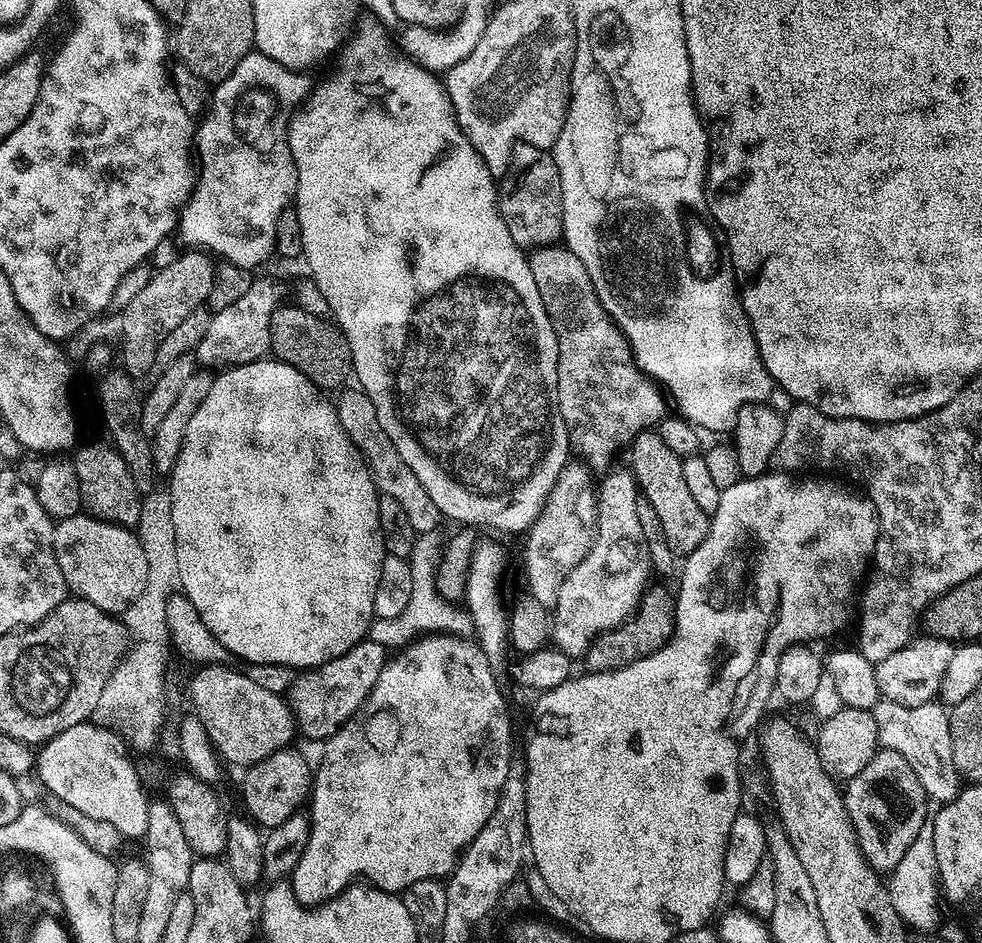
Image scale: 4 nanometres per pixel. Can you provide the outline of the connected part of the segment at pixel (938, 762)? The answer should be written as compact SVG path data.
M882 698L871 713L878 727L881 747L892 749L905 758L931 801L938 804L952 801L962 790L962 777L954 766L947 709L935 701L914 708Z

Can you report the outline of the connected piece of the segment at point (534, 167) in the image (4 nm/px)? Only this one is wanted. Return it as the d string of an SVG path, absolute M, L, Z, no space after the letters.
M521 142L512 147L512 157L508 170L512 174L520 172L520 177L517 178L516 185L513 188L511 179L508 178L501 179L498 184L500 217L502 222L506 222L506 230L510 230L510 238L514 238L517 246L525 250L543 248L545 244L557 243L564 231L564 219L562 218L562 182L558 174L555 155L551 151L533 144Z

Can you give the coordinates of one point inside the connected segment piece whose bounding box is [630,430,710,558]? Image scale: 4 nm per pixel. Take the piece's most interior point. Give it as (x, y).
(658, 471)

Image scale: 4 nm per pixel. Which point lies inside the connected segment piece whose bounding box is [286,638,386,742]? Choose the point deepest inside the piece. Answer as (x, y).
(322, 699)

